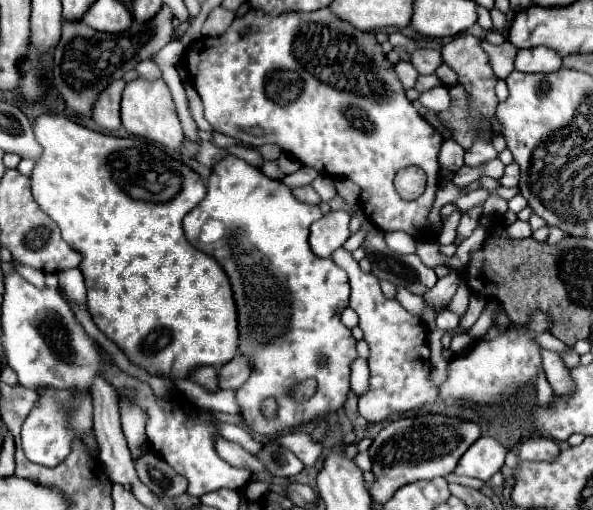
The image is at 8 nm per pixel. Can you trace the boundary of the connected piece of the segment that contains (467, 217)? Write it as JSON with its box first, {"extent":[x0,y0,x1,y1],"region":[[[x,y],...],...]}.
{"extent":[457,206,483,238],"region":[[[477,206],[477,208],[469,210],[469,212],[463,212],[461,222],[459,222],[459,228],[457,228],[457,234],[459,234],[461,238],[471,236],[471,232],[473,232],[473,230],[477,228],[477,224],[479,224],[479,216],[481,216],[481,212],[483,212],[481,206]]]}

